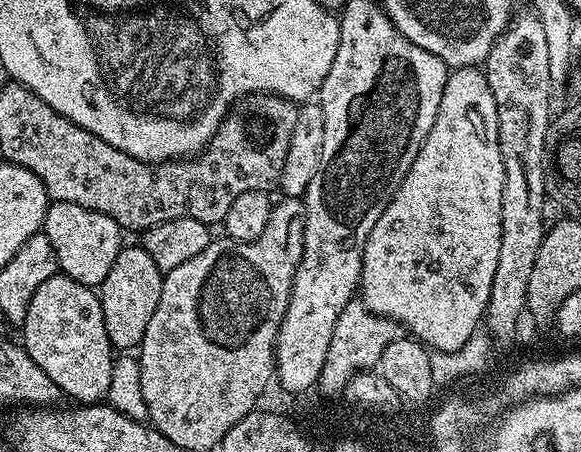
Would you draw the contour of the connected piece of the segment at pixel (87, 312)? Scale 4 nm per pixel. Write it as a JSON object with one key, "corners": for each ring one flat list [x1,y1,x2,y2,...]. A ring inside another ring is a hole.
{"corners":[[60,273,53,275,39,289,35,289,35,297,31,297,31,305,27,305,27,317,23,324,25,339,23,346,25,352,55,381,55,385,61,390,62,396,76,401,78,404,100,403,109,394,111,385,111,369,115,358,115,348,109,342,107,329,103,325,103,309,98,292,94,288,83,285,71,277]]}

